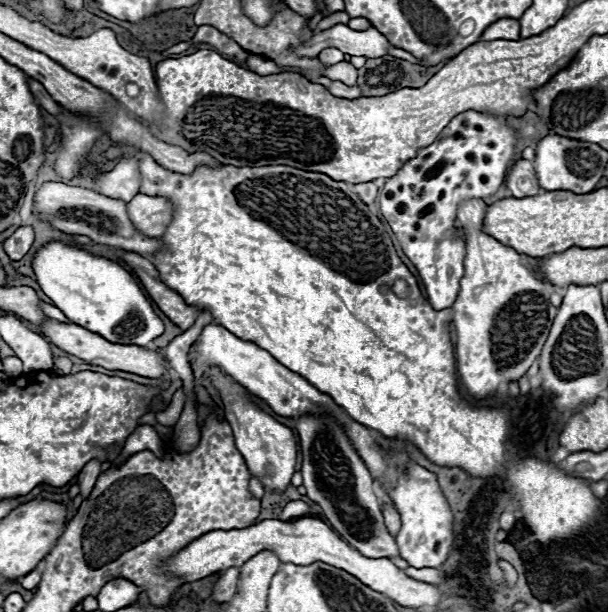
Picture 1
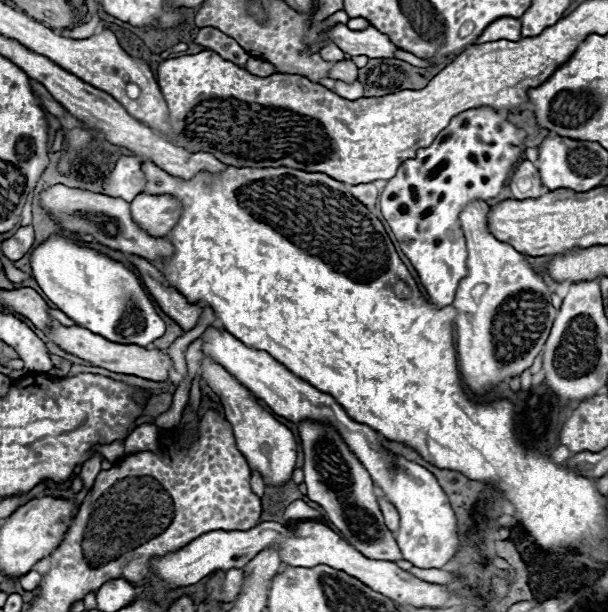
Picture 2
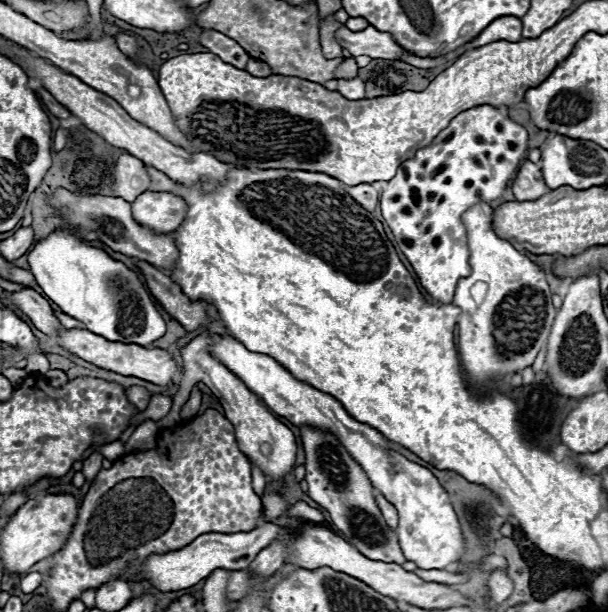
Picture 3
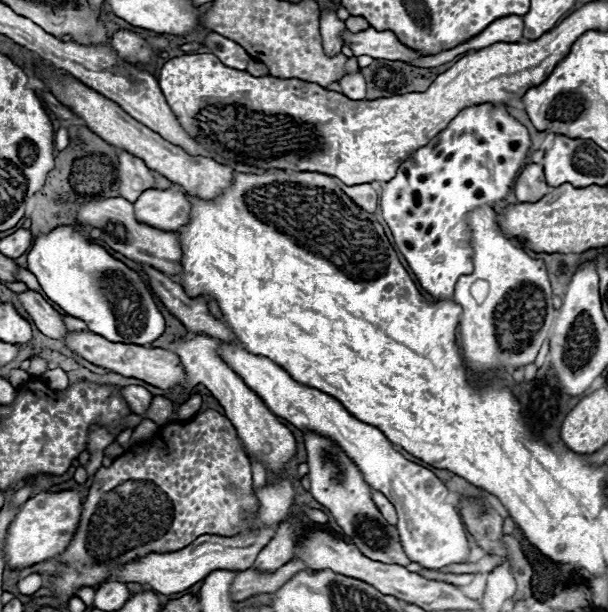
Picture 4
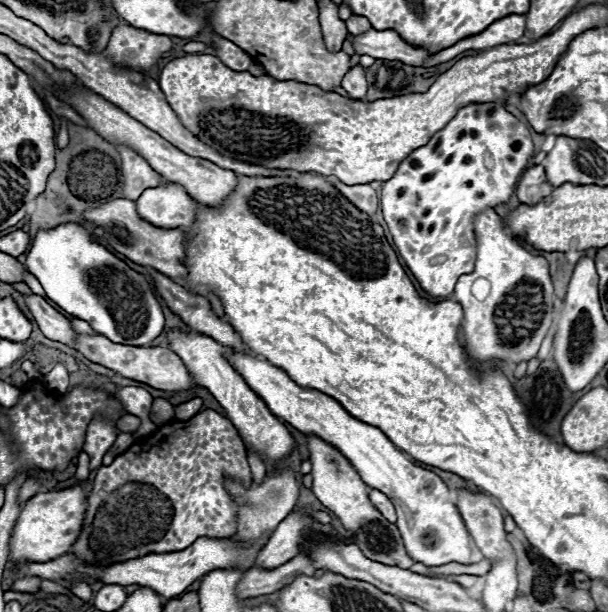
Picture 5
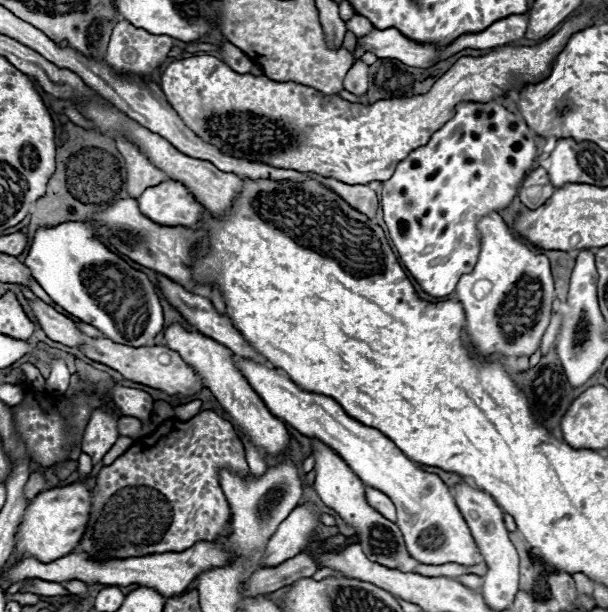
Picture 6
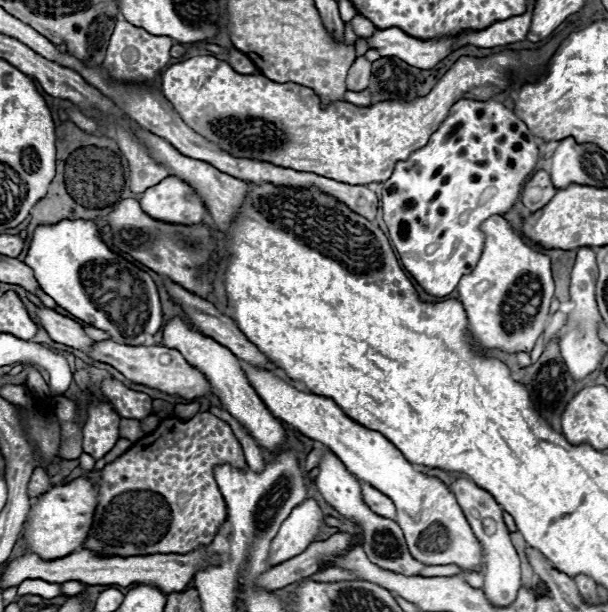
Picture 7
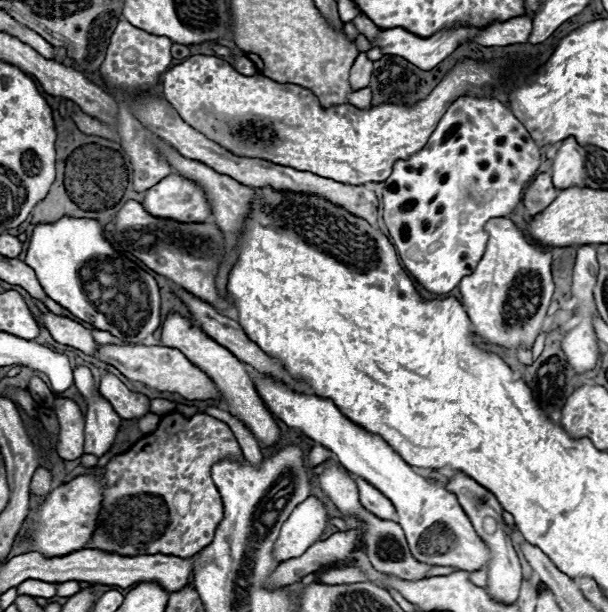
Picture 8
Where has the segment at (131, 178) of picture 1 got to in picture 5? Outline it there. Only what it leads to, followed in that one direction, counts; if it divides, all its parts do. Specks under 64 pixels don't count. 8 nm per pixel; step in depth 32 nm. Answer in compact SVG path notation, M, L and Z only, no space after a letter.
M118 146L122 166L122 192L128 200L136 200L146 188L154 188L160 182L160 174L154 172L144 158L140 158L136 152L132 152L126 146Z

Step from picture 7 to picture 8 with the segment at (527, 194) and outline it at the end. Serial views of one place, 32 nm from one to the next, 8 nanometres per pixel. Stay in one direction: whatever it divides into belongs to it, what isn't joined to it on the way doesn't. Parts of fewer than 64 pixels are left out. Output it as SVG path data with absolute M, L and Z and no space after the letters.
M540 172L526 186L524 196L522 196L522 202L528 208L528 212L534 216L540 210L544 210L552 202L552 198L556 198L556 194L558 194L558 188L552 186L550 172Z

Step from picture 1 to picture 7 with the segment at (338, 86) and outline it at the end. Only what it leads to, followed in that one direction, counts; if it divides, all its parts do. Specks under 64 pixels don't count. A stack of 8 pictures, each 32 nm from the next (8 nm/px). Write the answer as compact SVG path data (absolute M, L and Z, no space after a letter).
M364 56L356 58L356 62L352 64L348 78L346 78L346 88L350 92L362 92L368 88L368 78L370 78L370 62L364 60Z

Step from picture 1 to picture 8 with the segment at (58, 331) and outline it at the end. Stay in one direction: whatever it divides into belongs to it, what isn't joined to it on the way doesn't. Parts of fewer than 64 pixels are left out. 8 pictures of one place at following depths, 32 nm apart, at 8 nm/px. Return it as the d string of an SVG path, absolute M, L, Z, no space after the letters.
M100 344L98 350L92 354L98 360L112 364L114 368L118 368L128 380L132 382L142 382L150 388L156 388L160 392L176 392L186 400L208 400L208 398L216 398L220 400L218 390L212 386L212 380L196 366L192 366L192 362L188 362L188 358L184 358L184 354L180 354L180 350L174 348L166 348L166 346L126 346L126 344Z

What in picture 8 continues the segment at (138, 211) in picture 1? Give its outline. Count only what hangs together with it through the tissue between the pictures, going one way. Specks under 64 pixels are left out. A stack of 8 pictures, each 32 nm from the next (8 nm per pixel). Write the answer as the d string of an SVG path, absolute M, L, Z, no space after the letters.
M170 174L156 186L146 190L142 200L144 210L154 218L168 218L176 222L206 222L210 206L204 192L190 180Z

